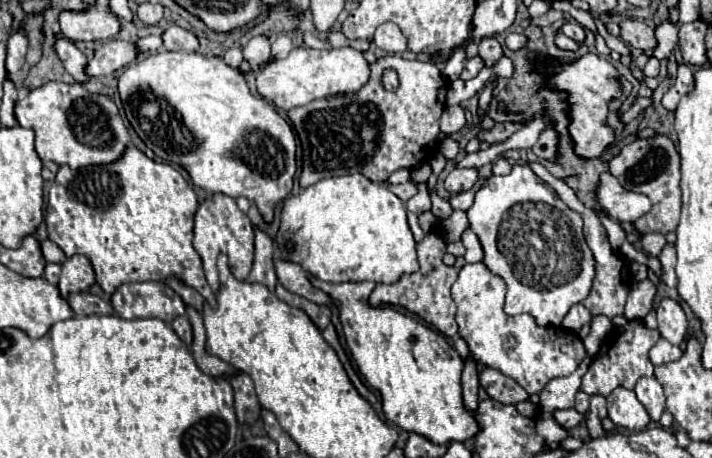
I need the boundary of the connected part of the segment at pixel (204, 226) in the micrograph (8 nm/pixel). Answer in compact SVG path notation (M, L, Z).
M216 193L200 203L200 207L194 215L194 249L202 257L206 279L214 291L218 291L218 285L220 285L218 269L216 269L218 253L228 255L230 271L234 273L234 277L238 277L238 279L248 277L248 273L252 269L252 261L254 261L254 229L252 229L248 215L238 209L238 205L232 197Z

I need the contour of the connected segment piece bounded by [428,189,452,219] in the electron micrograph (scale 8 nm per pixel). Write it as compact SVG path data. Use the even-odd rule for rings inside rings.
M428 189L428 191L430 191L430 199L432 199L432 213L434 213L438 219L446 219L446 217L450 217L450 215L452 215L452 207L450 207L450 203L448 203L446 199L438 197L436 191L432 191L432 189Z

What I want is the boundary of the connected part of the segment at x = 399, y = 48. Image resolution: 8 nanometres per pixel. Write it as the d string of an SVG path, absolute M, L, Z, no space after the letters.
M382 23L378 29L376 29L376 35L374 35L374 43L384 49L386 53L404 53L408 49L408 41L406 37L402 35L400 27L396 23Z

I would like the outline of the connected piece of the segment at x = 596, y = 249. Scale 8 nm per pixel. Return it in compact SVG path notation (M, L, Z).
M530 161L528 165L530 165L530 169L532 169L542 181L546 181L546 183L558 193L558 197L560 197L570 209L578 211L578 213L582 215L582 219L584 219L584 237L586 237L586 243L588 243L588 247L592 249L592 255L594 255L594 261L596 261L594 285L592 285L592 291L590 291L588 299L584 301L584 307L586 307L592 315L606 315L606 317L622 315L622 313L624 313L624 301L626 301L626 295L628 295L628 281L630 281L630 277L628 277L628 267L626 267L626 263L612 251L612 247L610 247L610 243L608 243L608 239L606 239L606 231L604 231L604 227L602 227L598 215L596 215L592 209L588 209L584 203L580 203L578 197L576 197L576 193L574 193L564 181L556 179L554 175L550 175L548 169L546 169L542 163Z

